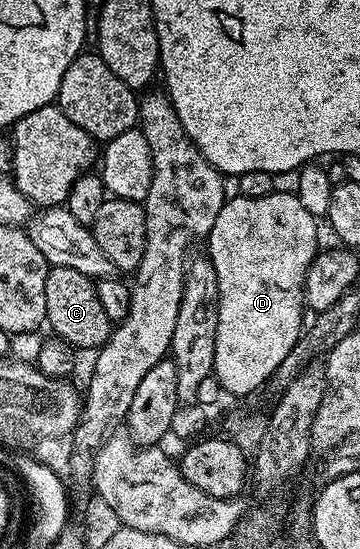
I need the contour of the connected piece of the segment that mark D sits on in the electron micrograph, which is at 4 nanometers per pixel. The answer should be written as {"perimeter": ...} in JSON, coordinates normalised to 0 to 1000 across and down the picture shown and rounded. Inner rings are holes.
{"perimeter":[[[764,350],[747,355],[703,361],[667,353],[644,355],[628,362],[625,372],[608,383],[608,397],[597,397],[597,412],[586,412],[586,426],[575,434],[575,464],[597,485],[597,506],[608,514],[608,594],[597,608],[597,659],[592,661],[592,685],[611,699],[617,716],[653,721],[681,721],[731,705],[750,694],[767,670],[786,659],[786,652],[808,641],[844,599],[842,572],[847,574],[844,530],[853,492],[886,457],[886,408],[883,399],[864,390],[842,368],[831,366],[822,352]]]}

